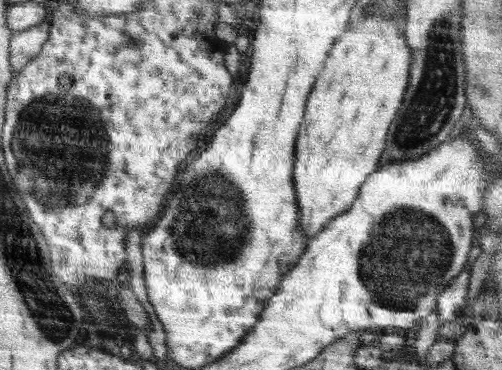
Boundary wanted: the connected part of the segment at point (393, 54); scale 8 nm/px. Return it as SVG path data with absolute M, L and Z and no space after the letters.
M381 16L363 18L361 24L349 26L347 34L335 44L331 56L327 58L327 66L321 72L315 92L311 92L311 100L307 106L307 120L303 122L297 158L295 158L295 194L299 202L299 216L303 224L303 232L309 244L339 216L349 212L353 204L359 200L363 186L369 176L377 172L381 154L387 152L387 136L391 132L391 124L395 122L399 110L403 108L405 92L411 82L411 48L405 38L405 30L399 30L399 24L383 20Z

